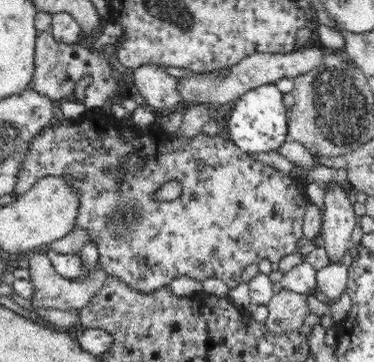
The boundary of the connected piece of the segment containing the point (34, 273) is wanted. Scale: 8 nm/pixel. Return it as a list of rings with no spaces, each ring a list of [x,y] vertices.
[[[25,253],[23,257],[27,257],[29,260],[29,273],[31,273],[31,282],[34,287],[34,296],[32,301],[39,307],[45,307],[45,309],[59,309],[79,312],[81,308],[87,307],[92,299],[99,293],[100,287],[105,283],[108,275],[105,270],[96,267],[93,271],[90,271],[83,279],[67,279],[54,268],[51,260],[47,257],[47,254]]]

